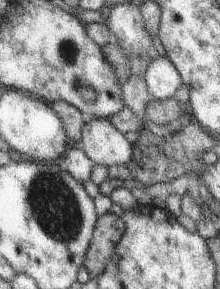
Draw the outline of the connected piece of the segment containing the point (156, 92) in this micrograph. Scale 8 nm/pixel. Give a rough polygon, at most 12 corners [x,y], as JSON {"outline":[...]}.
{"outline":[[156,54],[143,78],[150,100],[168,100],[183,84],[170,58]]}

